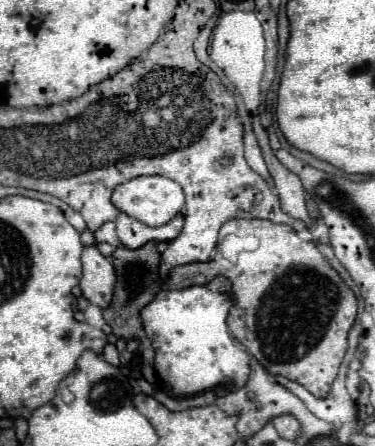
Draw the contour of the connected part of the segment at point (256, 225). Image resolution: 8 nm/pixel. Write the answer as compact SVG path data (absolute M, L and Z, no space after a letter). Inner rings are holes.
M229 220L227 224L223 224L221 228L221 240L223 243L218 246L218 253L215 260L211 260L211 264L203 264L203 266L185 266L185 268L173 268L171 270L171 276L169 276L169 290L181 290L181 288L189 288L189 286L207 286L209 282L213 282L213 278L217 276L225 276L231 286L233 286L233 306L229 310L229 316L227 316L227 326L229 330L233 332L233 336L243 342L243 346L257 358L257 362L273 376L285 376L301 386L305 386L313 396L317 398L325 398L327 392L329 392L329 386L333 384L337 372L339 372L339 366L343 362L343 356L345 356L345 350L347 350L347 334L349 330L353 328L355 324L355 318L357 318L357 298L353 294L353 290L343 282L343 278L335 272L335 268L329 264L329 260L319 252L319 248L313 244L313 242L307 242L307 240L301 240L297 236L297 232L289 226L289 224L275 224L271 220ZM289 274L301 274L301 276L295 276L295 280L283 280L285 276Z

